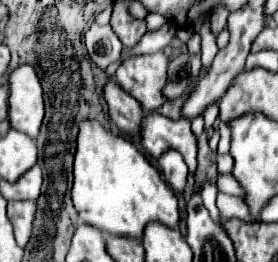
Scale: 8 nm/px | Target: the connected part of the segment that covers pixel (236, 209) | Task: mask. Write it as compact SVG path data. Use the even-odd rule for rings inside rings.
M218 193L218 199L216 199L216 205L220 209L220 215L228 221L228 219L240 219L240 221L248 221L248 223L254 223L256 217L248 211L248 205L244 203L244 199L240 197L232 197L232 195L224 195L224 193Z

